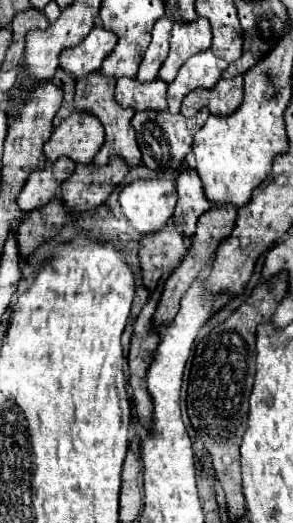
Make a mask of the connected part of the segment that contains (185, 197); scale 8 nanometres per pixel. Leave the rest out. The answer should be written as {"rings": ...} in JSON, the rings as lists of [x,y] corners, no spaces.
{"rings":[[[182,170],[178,174],[176,190],[178,190],[178,204],[174,212],[174,224],[186,238],[192,238],[196,220],[204,212],[208,212],[212,204],[206,200],[202,182],[194,170]]]}

